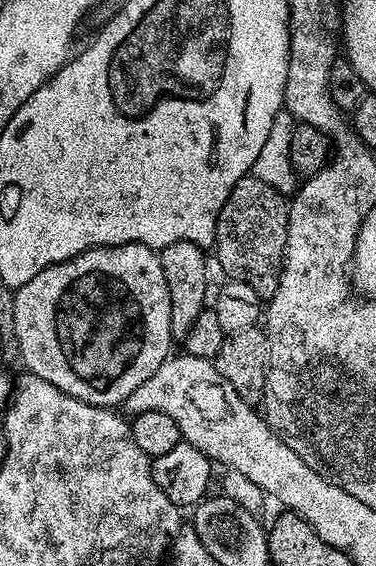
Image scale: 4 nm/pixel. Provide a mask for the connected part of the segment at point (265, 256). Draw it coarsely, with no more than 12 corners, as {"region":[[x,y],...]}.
{"region":[[247,175],[213,252],[231,281],[269,299],[288,243],[287,198]]}

